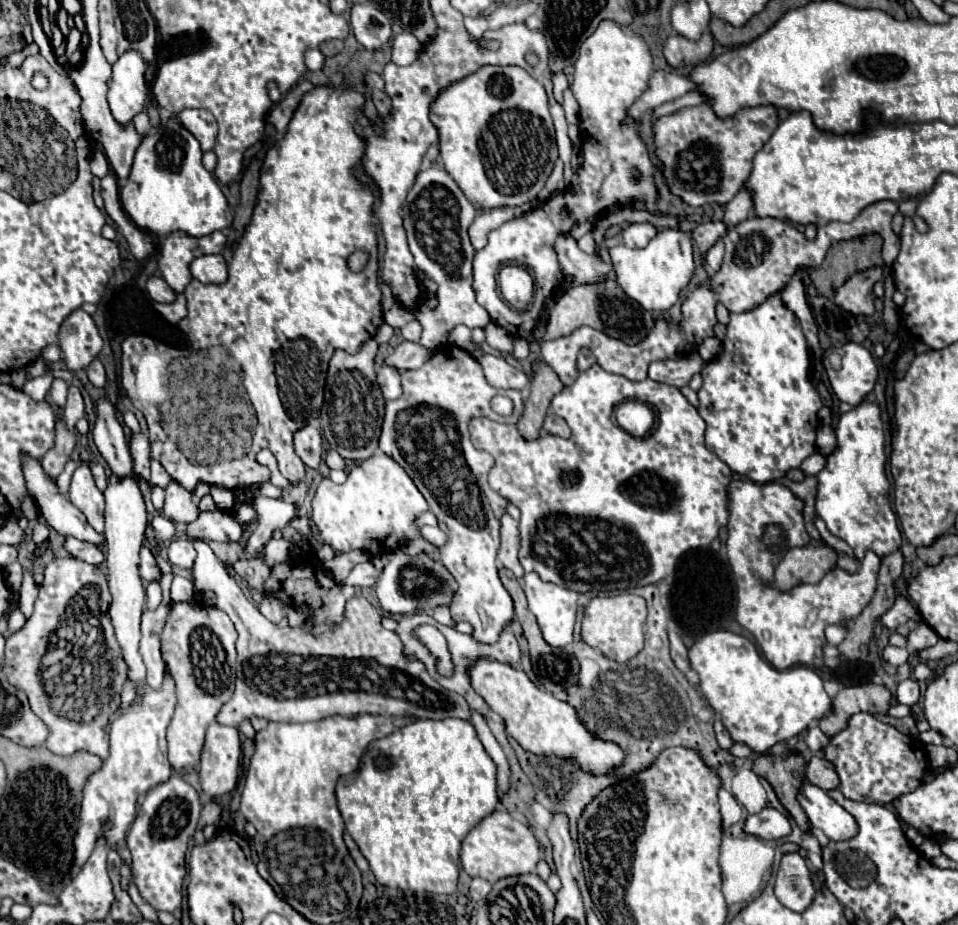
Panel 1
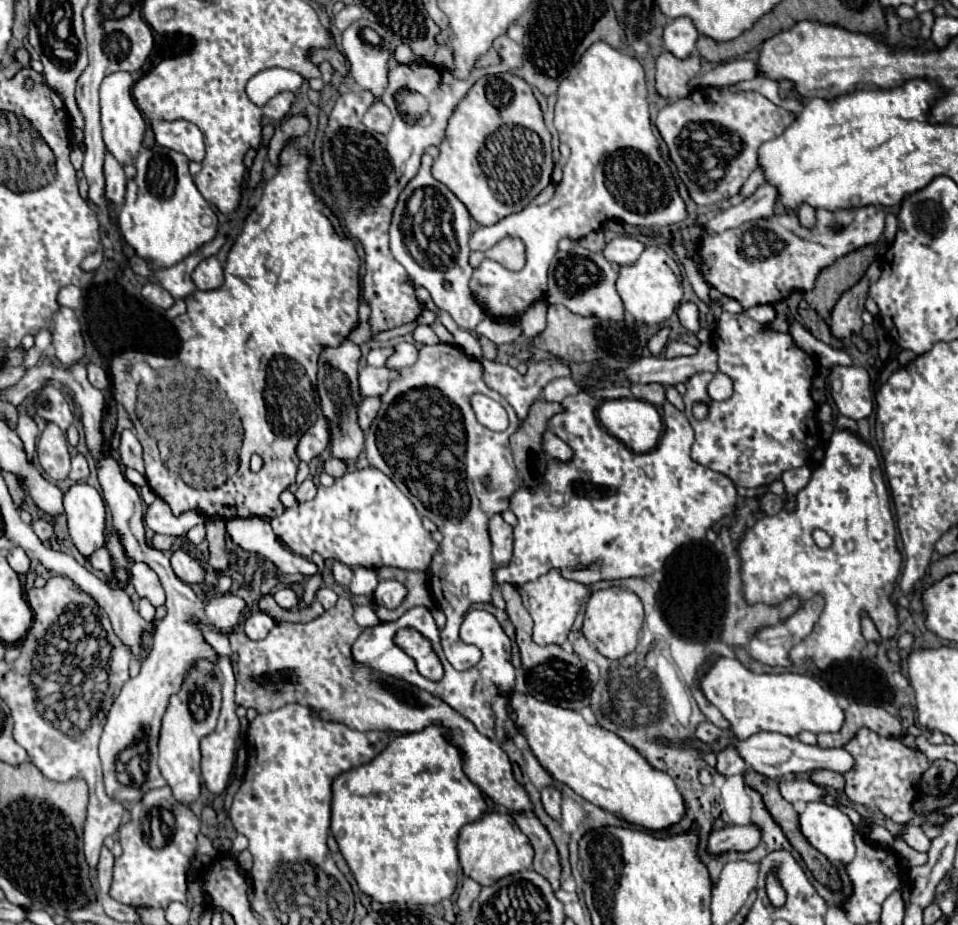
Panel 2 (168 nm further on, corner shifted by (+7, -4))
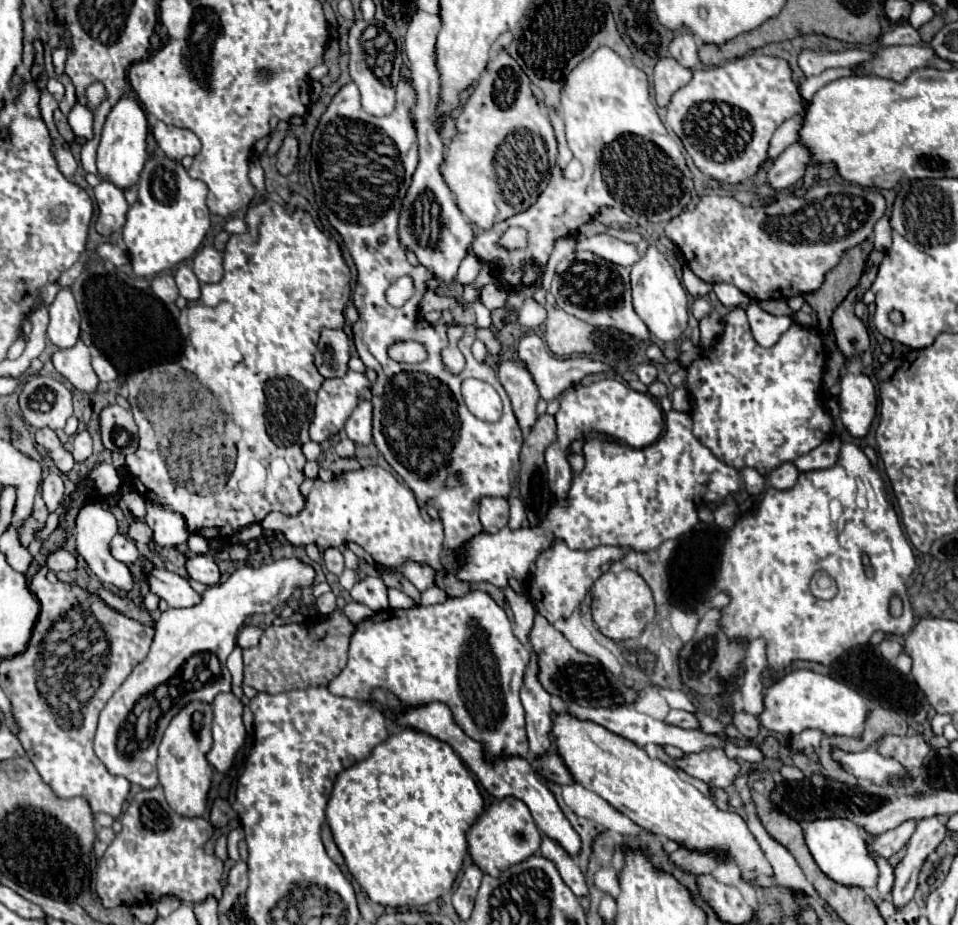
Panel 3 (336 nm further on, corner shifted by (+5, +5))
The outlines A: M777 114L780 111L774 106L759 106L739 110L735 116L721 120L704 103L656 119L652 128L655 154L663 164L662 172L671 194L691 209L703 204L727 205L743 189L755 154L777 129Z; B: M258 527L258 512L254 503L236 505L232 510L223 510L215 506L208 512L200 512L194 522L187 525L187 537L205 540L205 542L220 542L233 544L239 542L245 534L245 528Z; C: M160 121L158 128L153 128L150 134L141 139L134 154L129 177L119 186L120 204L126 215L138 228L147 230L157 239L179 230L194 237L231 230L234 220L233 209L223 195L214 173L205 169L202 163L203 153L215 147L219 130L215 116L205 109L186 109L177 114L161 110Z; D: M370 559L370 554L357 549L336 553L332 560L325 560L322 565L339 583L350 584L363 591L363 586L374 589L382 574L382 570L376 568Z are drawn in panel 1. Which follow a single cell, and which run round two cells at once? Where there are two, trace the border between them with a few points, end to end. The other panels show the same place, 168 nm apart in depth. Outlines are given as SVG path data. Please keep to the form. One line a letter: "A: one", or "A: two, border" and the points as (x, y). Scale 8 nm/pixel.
A: one
B: one
C: two, border (177, 114), (180, 123), (197, 140), (203, 152)
D: two, border (369, 561), (359, 562), (348, 573), (344, 582)

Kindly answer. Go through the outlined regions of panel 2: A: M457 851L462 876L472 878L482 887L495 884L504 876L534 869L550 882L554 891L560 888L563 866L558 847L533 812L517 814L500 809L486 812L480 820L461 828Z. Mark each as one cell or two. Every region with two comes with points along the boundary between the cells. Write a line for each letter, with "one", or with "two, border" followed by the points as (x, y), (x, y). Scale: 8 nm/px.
A: two, border (511, 812), (515, 823), (527, 837), (533, 848), (534, 854), (531, 868)

